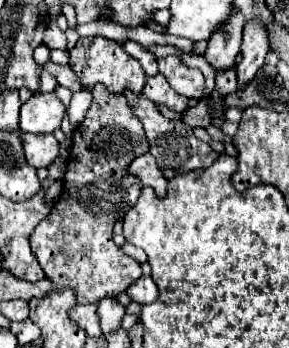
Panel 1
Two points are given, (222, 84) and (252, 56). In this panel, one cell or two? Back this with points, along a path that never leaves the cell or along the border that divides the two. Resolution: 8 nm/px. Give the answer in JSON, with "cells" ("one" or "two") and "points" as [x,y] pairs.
{"cells":"two","points":[[235,67],[239,82],[238,90]]}

